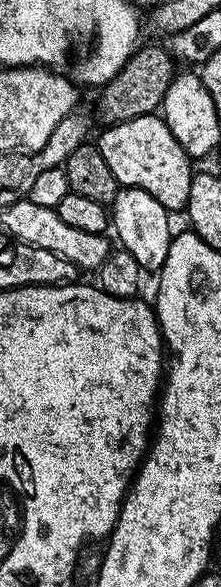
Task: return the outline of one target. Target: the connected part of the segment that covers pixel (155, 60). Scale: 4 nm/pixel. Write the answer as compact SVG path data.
M145 47L134 51L125 68L111 82L100 88L101 100L97 103L97 111L101 114L102 124L112 125L131 121L135 117L152 115L160 108L175 76L175 60L170 48Z

